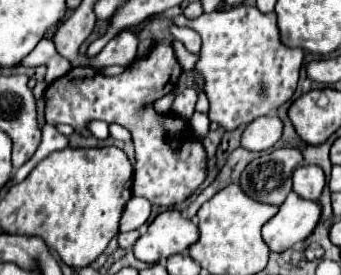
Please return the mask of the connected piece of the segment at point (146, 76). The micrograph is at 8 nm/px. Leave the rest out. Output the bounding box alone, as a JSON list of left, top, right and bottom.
[44,40,208,206]

